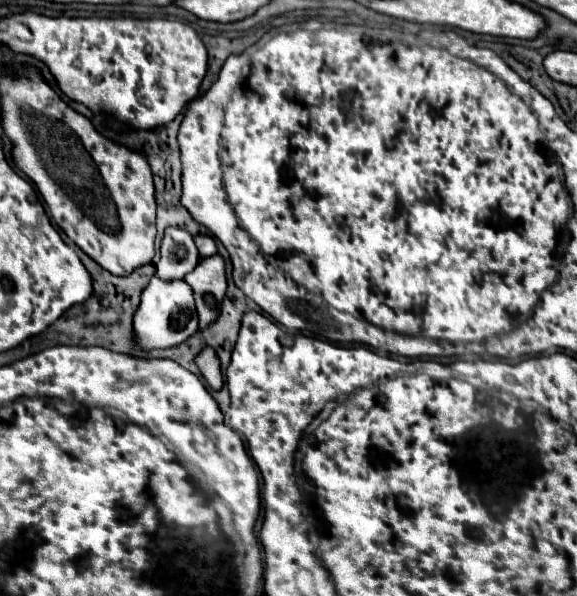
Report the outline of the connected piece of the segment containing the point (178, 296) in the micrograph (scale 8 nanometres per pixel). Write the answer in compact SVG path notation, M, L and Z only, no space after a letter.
M153 276L141 294L141 304L135 312L133 328L135 328L137 344L145 350L171 348L187 340L199 328L191 286L185 280L161 280Z

